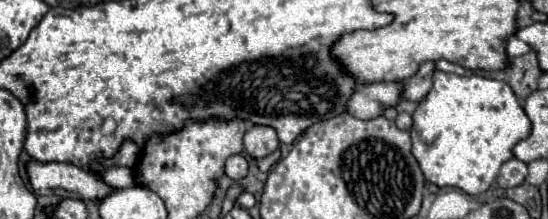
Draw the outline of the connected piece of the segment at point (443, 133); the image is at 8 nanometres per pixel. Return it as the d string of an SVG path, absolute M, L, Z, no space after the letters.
M436 71L432 91L412 117L412 153L424 177L438 187L458 187L468 195L484 193L496 181L502 163L512 157L512 147L532 131L508 83L480 75L460 77Z

